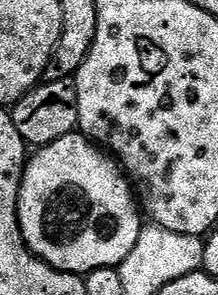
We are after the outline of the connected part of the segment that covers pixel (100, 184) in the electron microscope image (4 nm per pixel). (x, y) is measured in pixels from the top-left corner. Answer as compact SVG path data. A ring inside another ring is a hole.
M79 132L62 136L48 146L41 146L29 157L22 176L22 188L20 189L20 199L18 200L18 216L20 217L20 231L26 240L28 249L36 257L41 258L47 266L52 266L55 270L63 270L65 274L75 274L77 276L87 276L90 271L106 268L107 266L119 267L120 262L126 260L126 256L130 256L130 248L134 248L142 229L142 221L140 222L142 214L138 209L133 187L130 185L123 169L99 145L93 144Z

